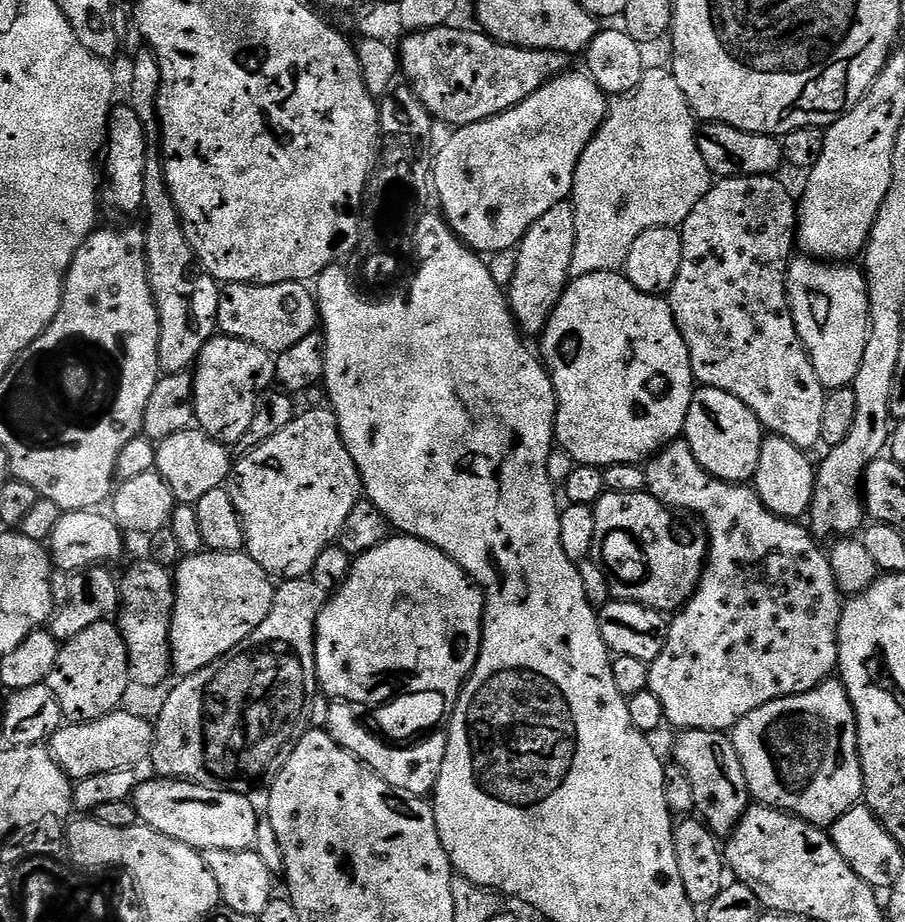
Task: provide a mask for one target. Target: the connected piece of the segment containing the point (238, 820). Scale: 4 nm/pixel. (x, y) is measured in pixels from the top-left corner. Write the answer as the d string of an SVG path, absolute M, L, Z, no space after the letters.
M151 778L137 783L132 805L140 815L140 824L152 828L166 838L174 838L205 854L208 851L249 851L255 845L255 832L261 817L243 792L227 792L211 784L195 784L193 780Z

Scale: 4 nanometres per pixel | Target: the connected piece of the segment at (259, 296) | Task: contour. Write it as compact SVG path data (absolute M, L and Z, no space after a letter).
M304 282L287 284L224 284L218 298L217 329L230 338L250 342L279 354L298 346L318 328L318 309L313 289Z

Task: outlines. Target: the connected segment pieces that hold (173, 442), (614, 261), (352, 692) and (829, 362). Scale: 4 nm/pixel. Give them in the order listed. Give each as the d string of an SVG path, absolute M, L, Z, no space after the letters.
M199 427L178 430L170 438L156 444L155 471L170 486L177 504L197 504L210 490L218 490L229 483L234 456L225 445L210 438Z
M649 67L636 89L611 101L608 116L604 119L603 126L596 132L596 137L590 142L590 146L586 146L586 150L578 162L578 170L574 174L570 203L576 209L576 241L574 242L574 258L570 262L570 277L575 278L595 272L614 272L623 269L626 258L630 254L630 246L634 246L634 238L638 238L638 234L642 234L651 228L679 229L683 225L684 219L694 210L694 206L698 206L698 202L714 183L713 173L708 171L706 162L698 150L697 131L698 121L692 115L692 108L682 94L682 86L678 86L678 82L667 67Z
M403 534L389 535L374 550L355 557L348 576L340 583L339 588L325 599L324 608L318 614L316 623L316 683L319 691L328 698L345 700L355 706L359 700L384 700L384 696L396 696L396 692L436 692L440 684L463 685L471 676L474 666L480 657L480 638L484 631L484 594L474 583L467 572L458 567L452 559L433 544Z
M807 254L801 255L799 258L793 259L788 265L788 304L792 307L792 317L796 323L796 329L800 335L800 341L804 343L804 349L807 350L809 358L814 366L814 374L818 374L818 378L822 382L822 386L826 390L835 390L838 388L851 388L853 382L858 378L858 370L865 364L866 342L868 341L868 281L864 278L864 273L859 267L851 268L853 265L848 262L825 262L815 259Z

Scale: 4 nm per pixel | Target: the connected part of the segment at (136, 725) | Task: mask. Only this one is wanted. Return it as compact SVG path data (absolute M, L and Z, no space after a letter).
M117 710L109 716L91 720L85 724L65 723L52 735L50 751L58 766L75 782L82 778L90 778L94 774L102 774L106 770L122 770L136 768L152 755L154 728L140 716L132 712Z

